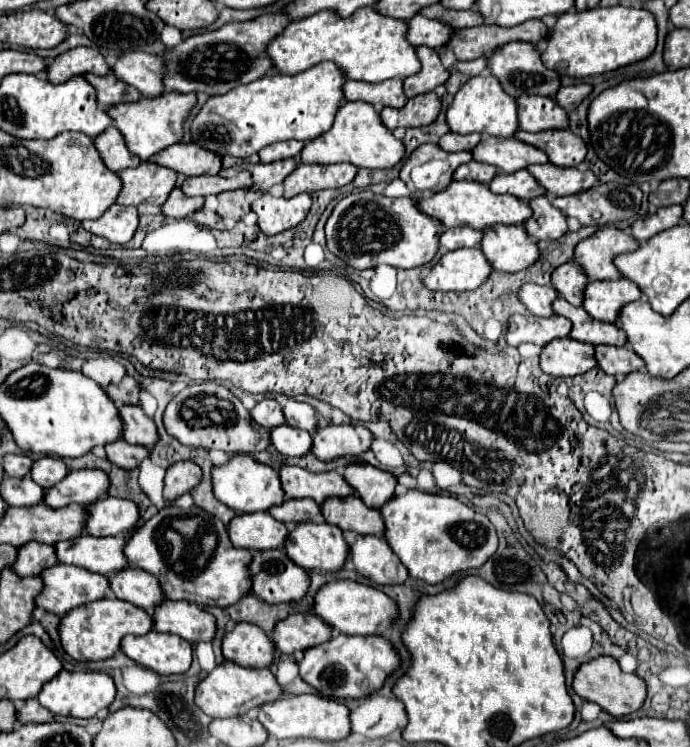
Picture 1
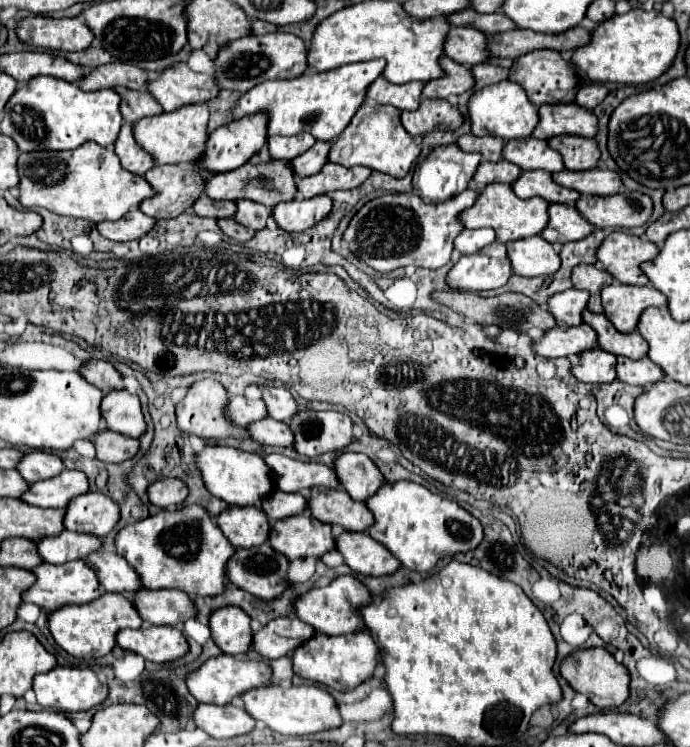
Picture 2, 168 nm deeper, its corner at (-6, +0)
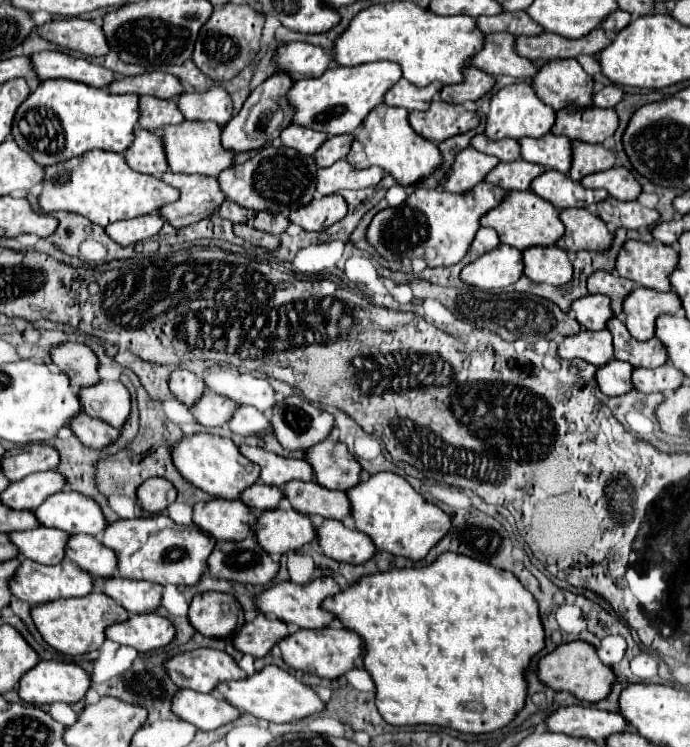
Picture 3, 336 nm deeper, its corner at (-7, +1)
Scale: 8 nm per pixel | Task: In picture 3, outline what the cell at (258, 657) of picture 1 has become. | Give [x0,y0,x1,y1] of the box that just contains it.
[188,593,246,639]

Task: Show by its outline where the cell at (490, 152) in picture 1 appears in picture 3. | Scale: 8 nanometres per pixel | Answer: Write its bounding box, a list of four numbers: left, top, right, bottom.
[520,133,572,173]

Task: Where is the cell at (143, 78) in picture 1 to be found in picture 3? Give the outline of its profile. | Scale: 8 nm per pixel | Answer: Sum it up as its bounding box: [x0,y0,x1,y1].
[178,85,232,127]

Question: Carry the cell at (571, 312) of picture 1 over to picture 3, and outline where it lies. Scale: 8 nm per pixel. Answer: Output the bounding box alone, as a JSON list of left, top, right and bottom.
[606,317,668,369]

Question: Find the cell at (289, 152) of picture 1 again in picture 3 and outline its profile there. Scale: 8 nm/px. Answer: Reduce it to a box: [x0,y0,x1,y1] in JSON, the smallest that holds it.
[280,125,326,155]

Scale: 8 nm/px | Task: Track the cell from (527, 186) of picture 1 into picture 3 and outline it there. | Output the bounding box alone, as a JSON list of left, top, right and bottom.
[530,171,608,209]

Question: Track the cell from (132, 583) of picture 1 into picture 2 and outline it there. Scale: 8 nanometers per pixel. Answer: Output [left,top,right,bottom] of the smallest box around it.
[85,550,141,596]

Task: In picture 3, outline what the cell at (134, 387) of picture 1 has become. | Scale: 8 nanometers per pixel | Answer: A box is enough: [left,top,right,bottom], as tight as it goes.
[52,343,98,389]

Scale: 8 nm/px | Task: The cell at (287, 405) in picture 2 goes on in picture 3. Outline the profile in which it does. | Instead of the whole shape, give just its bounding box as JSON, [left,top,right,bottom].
[204,367,276,417]

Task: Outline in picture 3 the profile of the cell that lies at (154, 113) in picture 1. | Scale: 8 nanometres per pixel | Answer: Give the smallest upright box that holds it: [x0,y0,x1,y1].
[162,121,234,177]

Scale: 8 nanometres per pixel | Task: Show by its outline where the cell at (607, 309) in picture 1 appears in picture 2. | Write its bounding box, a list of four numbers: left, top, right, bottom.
[601,284,667,332]

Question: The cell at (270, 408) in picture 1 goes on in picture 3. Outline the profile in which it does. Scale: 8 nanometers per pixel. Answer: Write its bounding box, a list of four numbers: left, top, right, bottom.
[192,391,238,427]

